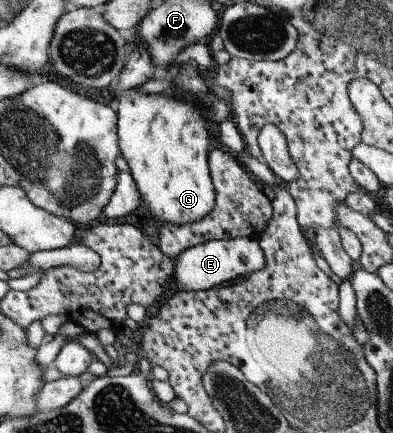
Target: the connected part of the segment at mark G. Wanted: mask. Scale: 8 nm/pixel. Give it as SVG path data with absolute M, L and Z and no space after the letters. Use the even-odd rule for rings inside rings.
M138 87L121 91L116 96L116 129L119 155L126 161L140 199L153 218L162 224L182 225L199 220L212 209L215 197L207 166L208 129L192 103L181 100L174 90L160 94L142 93Z

